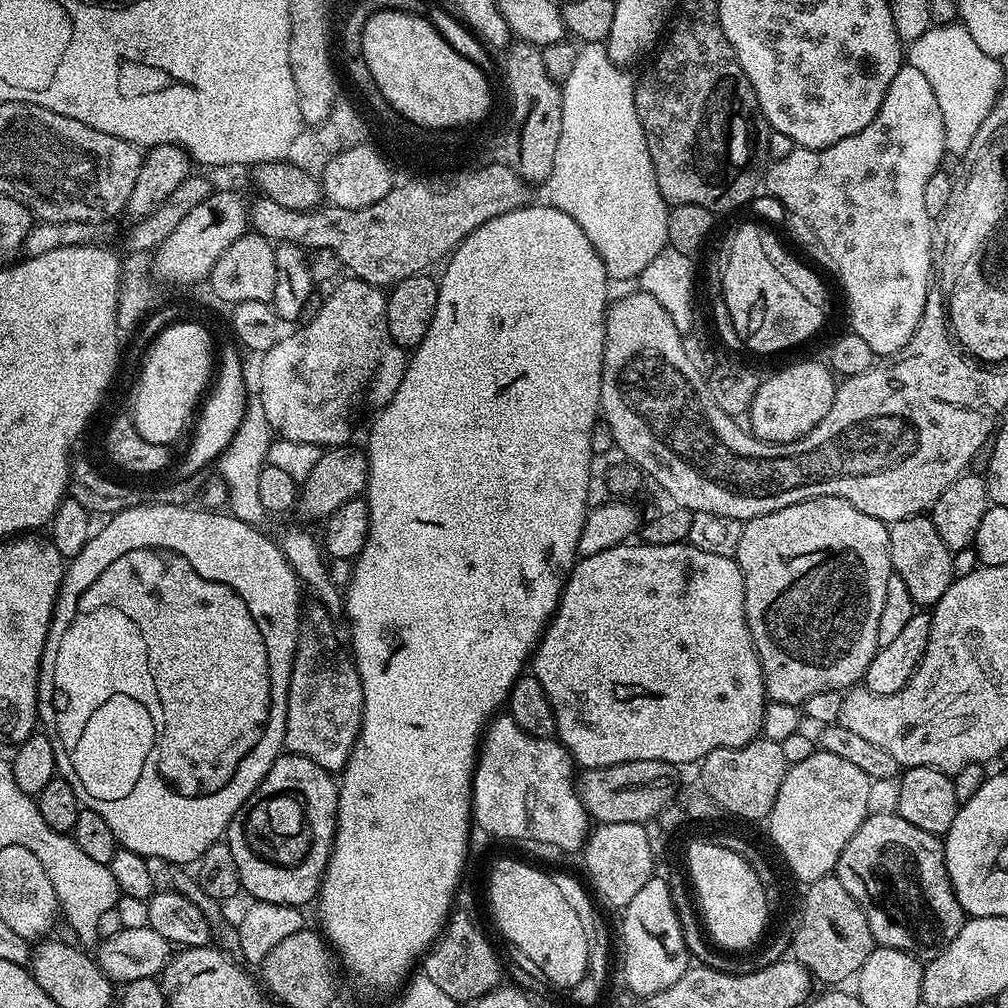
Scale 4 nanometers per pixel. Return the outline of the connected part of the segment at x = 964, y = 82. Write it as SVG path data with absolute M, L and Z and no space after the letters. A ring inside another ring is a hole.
M948 26L944 36L929 34L907 45L907 63L914 66L930 82L934 98L938 98L938 110L942 110L944 146L947 151L967 157L970 142L979 126L990 114L1004 84L1004 68L995 56L988 56L963 26Z

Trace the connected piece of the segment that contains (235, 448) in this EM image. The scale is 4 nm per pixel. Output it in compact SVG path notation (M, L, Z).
M252 398L247 401L245 412L242 414L238 428L234 436L218 457L220 471L218 476L224 480L228 487L228 501L231 511L240 520L249 522L255 521L255 516L265 515L262 502L258 498L258 474L264 469L267 448L272 444L274 433L270 426L270 418L266 418L266 406L262 406L259 398Z

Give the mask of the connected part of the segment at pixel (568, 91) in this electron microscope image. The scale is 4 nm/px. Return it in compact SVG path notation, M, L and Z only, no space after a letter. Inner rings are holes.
M584 44L580 48L578 54L578 62L574 62L574 70L570 70L570 78L566 78L562 82L562 134L558 138L558 150L554 153L554 166L552 167L552 177L546 182L548 188L548 196L551 207L562 210L566 214L570 214L570 218L574 218L574 222L578 222L578 226L582 226L582 230L586 234L586 238L590 238L590 242L594 246L594 250L602 258L604 268L608 271L609 277L613 281L616 280L632 280L635 281L639 277L642 270L646 270L646 266L650 266L650 262L654 262L654 258L666 247L668 242L668 210L669 205L664 203L662 194L658 190L658 182L654 174L654 166L650 158L650 150L646 146L646 138L642 130L642 122L638 118L638 110L634 106L634 80L628 77L623 67L615 64L610 58L607 47L604 44Z

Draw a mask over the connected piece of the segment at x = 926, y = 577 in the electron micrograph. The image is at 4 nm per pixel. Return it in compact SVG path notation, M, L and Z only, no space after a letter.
M927 515L908 516L895 521L888 530L888 553L893 573L906 582L906 590L910 590L910 598L914 598L917 606L936 605L952 585L953 552L944 545L938 530L934 530L934 522Z

